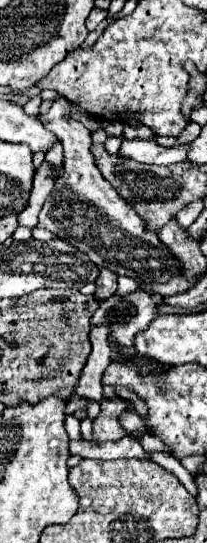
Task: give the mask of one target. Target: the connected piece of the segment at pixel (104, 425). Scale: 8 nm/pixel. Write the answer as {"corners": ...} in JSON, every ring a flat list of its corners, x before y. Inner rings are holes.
{"corners":[[122,399,102,401,102,411,94,421,94,439,96,441,118,441,126,435,126,431,118,423,118,415,126,409,126,403]]}

